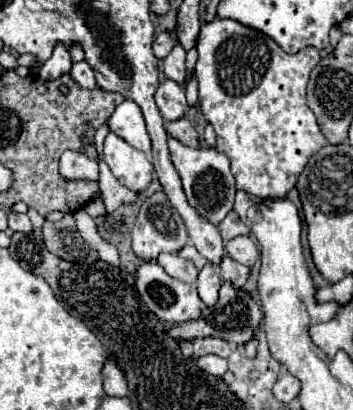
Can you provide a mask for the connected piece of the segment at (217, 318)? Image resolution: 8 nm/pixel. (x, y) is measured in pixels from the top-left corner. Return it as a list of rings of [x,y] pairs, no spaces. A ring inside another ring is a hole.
[[[224,283],[220,287],[220,299],[214,305],[214,309],[204,307],[200,319],[190,321],[190,323],[182,323],[182,325],[170,329],[170,335],[174,335],[174,339],[178,339],[178,341],[198,339],[198,337],[206,337],[206,335],[218,335],[220,339],[232,341],[234,345],[242,345],[252,339],[254,329],[260,325],[260,319],[262,319],[262,311],[260,311],[258,303],[248,295],[248,291],[236,289],[232,283]]]

